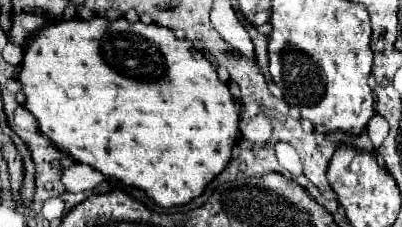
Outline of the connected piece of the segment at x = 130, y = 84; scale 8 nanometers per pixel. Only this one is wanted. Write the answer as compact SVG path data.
M93 16L89 20L71 18L71 20L57 20L57 22L45 24L41 30L37 30L29 36L17 80L21 82L21 86L23 86L21 92L25 94L23 106L35 116L35 120L39 124L39 132L43 136L47 136L57 148L67 150L77 162L85 162L85 164L93 166L95 170L99 170L101 174L115 178L127 186L145 190L149 194L149 198L155 200L157 204L161 204L163 208L181 206L181 204L191 202L195 196L199 196L205 190L205 186L219 172L223 172L223 168L227 166L227 162L231 158L231 148L233 148L235 140L239 138L239 106L235 104L227 84L219 82L215 66L199 50L195 50L195 46L189 40L177 38L173 30L157 26L157 24L129 22L125 18L117 18L111 22L105 16Z

